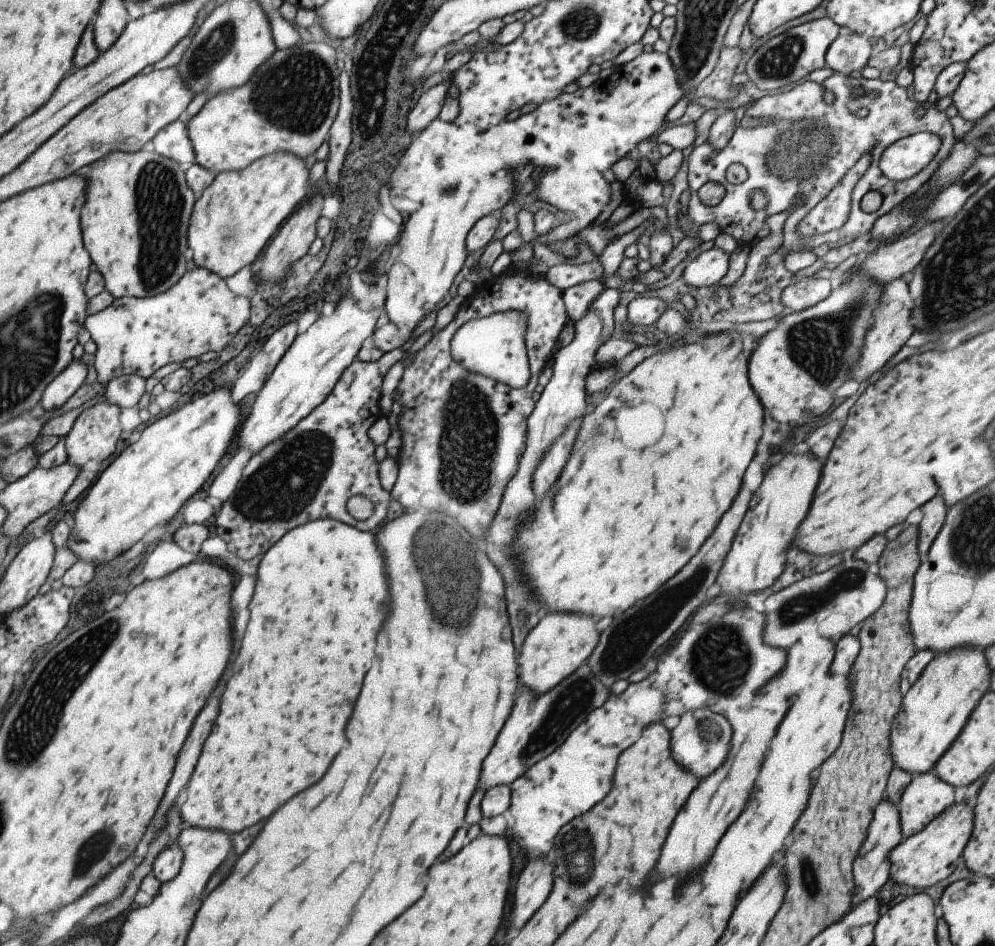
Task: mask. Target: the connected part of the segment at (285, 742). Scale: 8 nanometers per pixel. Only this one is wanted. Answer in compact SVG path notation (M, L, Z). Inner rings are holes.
M315 519L287 531L276 543L272 543L269 550L264 552L257 567L256 577L255 590L247 606L249 608L247 626L241 636L239 650L231 662L231 678L225 682L225 690L219 698L219 714L211 724L211 732L203 742L201 756L177 804L183 826L221 830L229 834L239 832L241 828L253 826L255 822L269 818L285 800L305 790L307 786L315 784L325 774L333 756L347 744L343 728L353 710L353 702L359 694L361 680L365 672L369 670L369 664L375 656L373 654L375 636L389 610L389 594L387 594L387 580L383 574L383 558L375 546L373 534L369 531L357 530L335 519Z

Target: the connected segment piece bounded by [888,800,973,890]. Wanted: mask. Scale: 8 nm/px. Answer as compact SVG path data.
M961 801L950 804L942 810L929 824L925 825L919 832L908 836L900 842L893 850L889 851L891 874L893 881L900 886L927 888L936 882L947 878L955 868L955 860L959 858L966 840L972 833L973 804Z

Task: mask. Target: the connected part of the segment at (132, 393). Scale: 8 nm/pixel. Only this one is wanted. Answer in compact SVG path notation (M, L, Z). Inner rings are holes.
M123 375L111 379L104 388L103 400L119 408L131 408L144 393L146 379L138 375Z

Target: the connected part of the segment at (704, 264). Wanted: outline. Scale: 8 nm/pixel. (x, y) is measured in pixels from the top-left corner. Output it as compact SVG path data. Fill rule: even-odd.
M713 245L708 250L697 254L682 270L680 277L684 283L695 288L713 286L725 276L725 272L729 268L729 255Z

